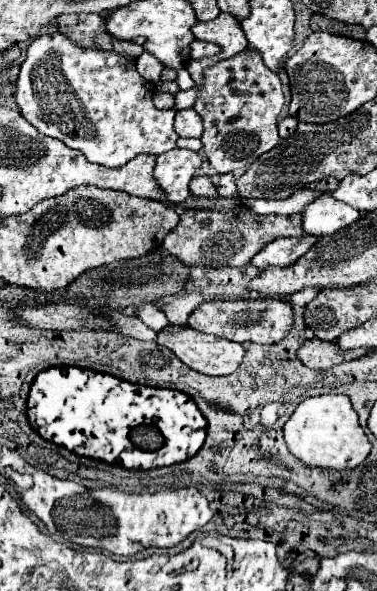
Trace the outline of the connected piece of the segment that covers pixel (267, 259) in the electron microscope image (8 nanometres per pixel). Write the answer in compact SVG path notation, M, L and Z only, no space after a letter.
M310 235L300 237L278 237L272 243L268 243L262 251L258 251L252 259L252 265L258 269L264 269L268 265L276 267L288 267L296 263L318 239Z

